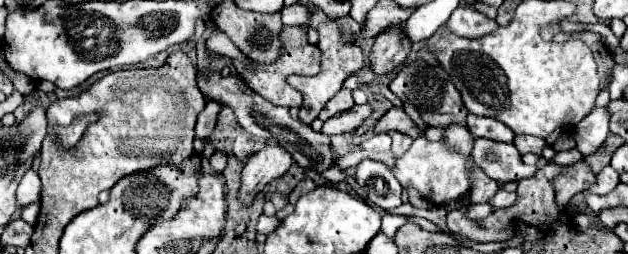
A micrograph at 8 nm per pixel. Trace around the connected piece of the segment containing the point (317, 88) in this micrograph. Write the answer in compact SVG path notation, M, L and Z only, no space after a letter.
M337 17L337 19L327 19L325 23L321 23L317 27L317 33L319 33L319 41L317 41L317 47L323 51L323 69L319 75L315 77L303 77L303 75L293 75L293 77L287 77L289 85L293 85L297 91L303 93L303 105L301 105L301 111L299 111L299 119L303 123L311 123L319 111L325 107L325 103L343 87L345 79L363 69L367 65L367 59L363 55L363 49L355 43L355 41L345 41L347 35L357 35L361 31L361 25L355 23L351 17Z

